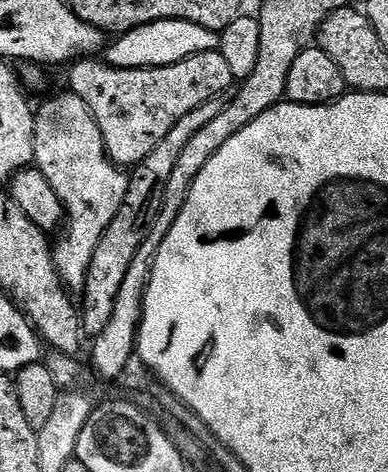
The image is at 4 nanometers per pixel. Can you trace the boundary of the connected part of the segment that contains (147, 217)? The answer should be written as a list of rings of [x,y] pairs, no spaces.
[[[230,88],[221,91],[221,95],[213,95],[209,103],[201,103],[201,107],[193,107],[189,115],[182,117],[176,125],[145,155],[142,163],[130,170],[127,182],[127,194],[125,203],[121,203],[121,211],[113,215],[113,223],[101,235],[101,243],[97,243],[97,251],[93,251],[93,263],[89,265],[85,287],[81,294],[81,308],[79,309],[79,321],[83,325],[84,334],[93,339],[109,327],[109,318],[113,315],[113,306],[117,304],[117,295],[121,291],[121,283],[125,280],[125,274],[129,271],[129,263],[133,263],[145,235],[153,227],[157,215],[161,211],[161,203],[165,199],[165,187],[169,187],[169,178],[173,175],[173,166],[177,164],[177,158],[181,150],[193,140],[193,135],[199,134],[229,103],[233,103],[235,89]]]

